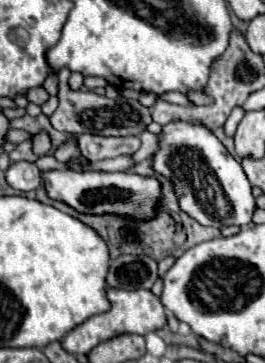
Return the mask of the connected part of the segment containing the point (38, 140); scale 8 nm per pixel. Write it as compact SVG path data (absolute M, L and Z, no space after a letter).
M43 130L43 132L37 132L33 138L31 138L31 142L33 142L33 152L37 154L37 156L45 156L45 154L49 154L49 150L51 150L51 140L49 140L49 134Z

